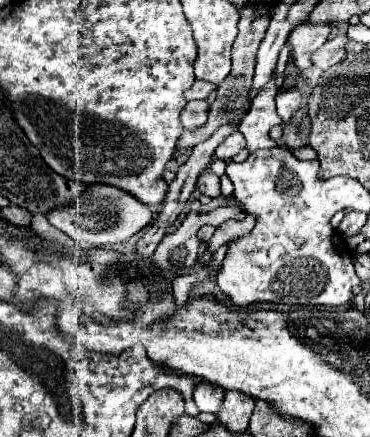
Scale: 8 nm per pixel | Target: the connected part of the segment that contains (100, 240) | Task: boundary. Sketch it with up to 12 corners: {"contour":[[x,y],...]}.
{"contour":[[88,186],[48,222],[84,248],[124,242],[152,220],[146,204]]}

